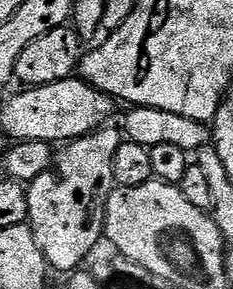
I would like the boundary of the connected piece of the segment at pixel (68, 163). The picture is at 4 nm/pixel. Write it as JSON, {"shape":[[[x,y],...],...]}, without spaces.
{"shape":[[[105,124],[92,134],[76,138],[59,151],[51,170],[27,183],[28,221],[34,240],[53,271],[76,272],[85,265],[90,250],[105,235],[104,217],[108,198],[116,186],[114,152],[118,152],[122,134]]]}

